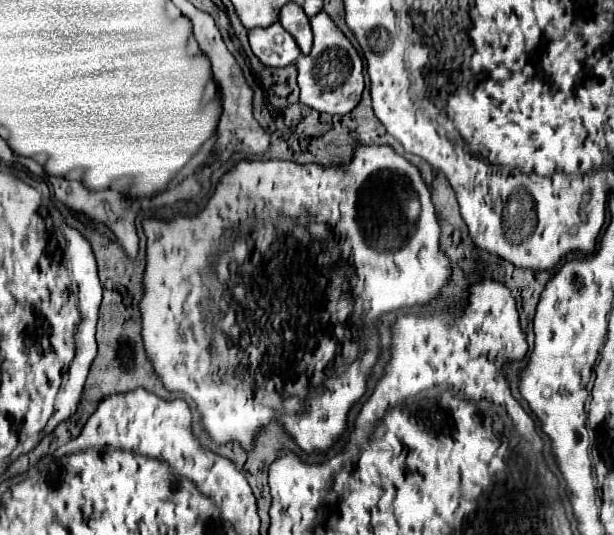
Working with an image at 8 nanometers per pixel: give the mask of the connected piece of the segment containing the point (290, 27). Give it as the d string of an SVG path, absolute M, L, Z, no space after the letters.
M288 1L280 9L280 23L296 39L302 55L308 55L312 47L312 27L304 9L300 9L300 5L296 5L294 1Z

